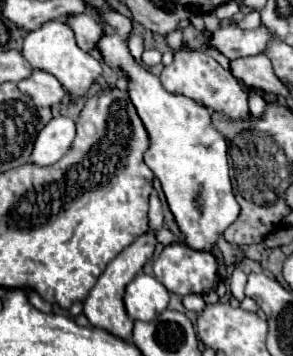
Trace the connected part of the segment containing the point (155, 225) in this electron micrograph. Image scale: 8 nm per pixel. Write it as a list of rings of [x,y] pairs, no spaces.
[[[152,192],[152,196],[150,196],[148,218],[150,218],[150,230],[158,230],[162,226],[162,204],[160,204],[156,192]]]

